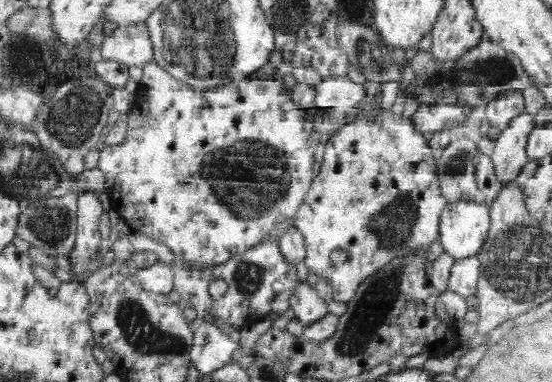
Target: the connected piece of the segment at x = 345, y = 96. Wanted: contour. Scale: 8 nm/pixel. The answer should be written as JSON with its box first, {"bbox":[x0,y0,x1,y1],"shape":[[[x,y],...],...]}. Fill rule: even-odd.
{"bbox":[316,74,367,112],"shape":[[[347,74],[329,76],[316,85],[316,109],[339,112],[350,107],[357,107],[367,99],[367,91],[363,83],[351,81]]]}

